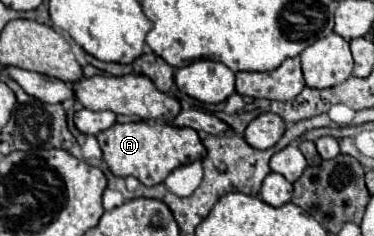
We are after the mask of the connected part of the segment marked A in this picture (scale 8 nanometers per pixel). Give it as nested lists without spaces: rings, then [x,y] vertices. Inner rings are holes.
[[[115,123],[101,131],[97,141],[103,151],[103,161],[117,177],[137,177],[143,185],[157,185],[177,167],[199,161],[205,157],[205,147],[193,129],[181,129],[173,125],[147,125],[147,123]]]

